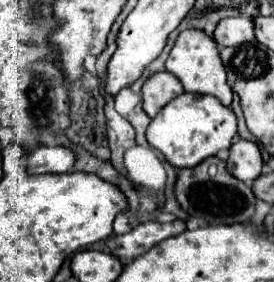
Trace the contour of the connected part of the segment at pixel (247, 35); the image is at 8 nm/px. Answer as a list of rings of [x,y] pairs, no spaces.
[[[228,17],[222,19],[214,31],[214,41],[218,45],[240,45],[254,39],[254,19],[252,17]]]

